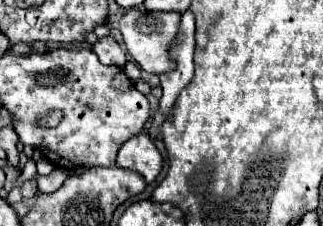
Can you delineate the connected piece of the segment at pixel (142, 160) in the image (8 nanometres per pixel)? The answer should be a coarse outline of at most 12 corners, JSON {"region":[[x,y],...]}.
{"region":[[146,134],[118,150],[116,166],[138,172],[150,184],[162,156]]}

